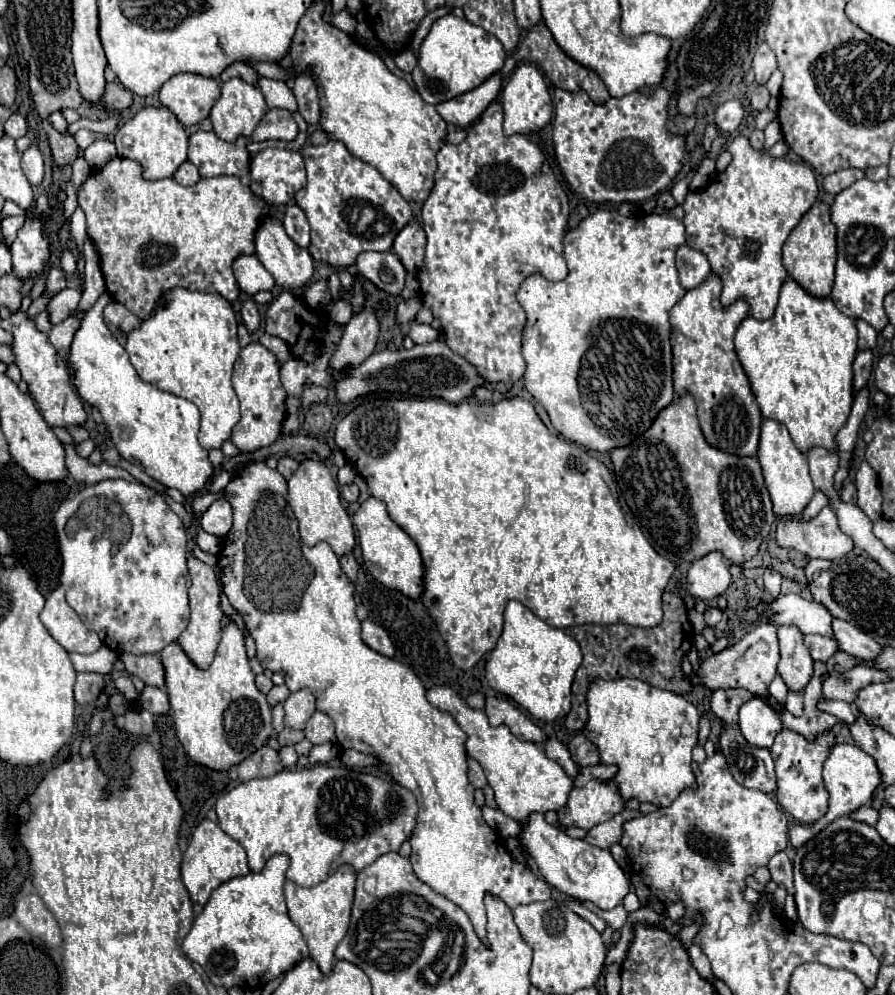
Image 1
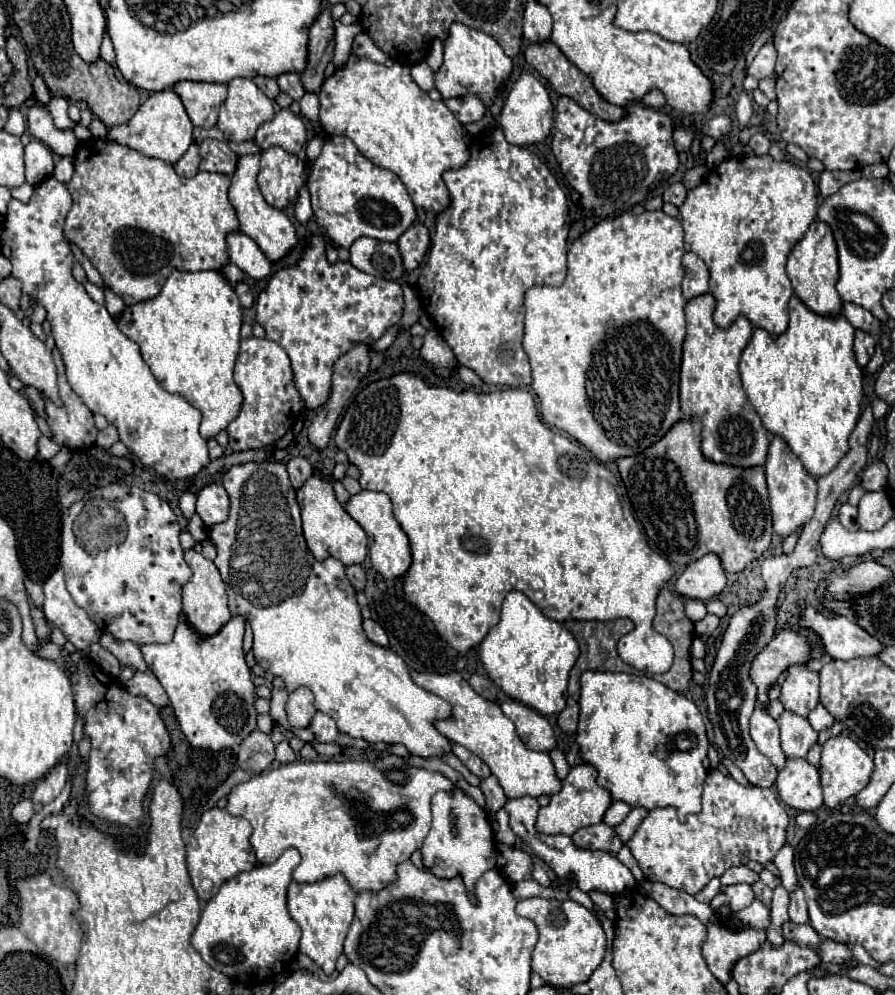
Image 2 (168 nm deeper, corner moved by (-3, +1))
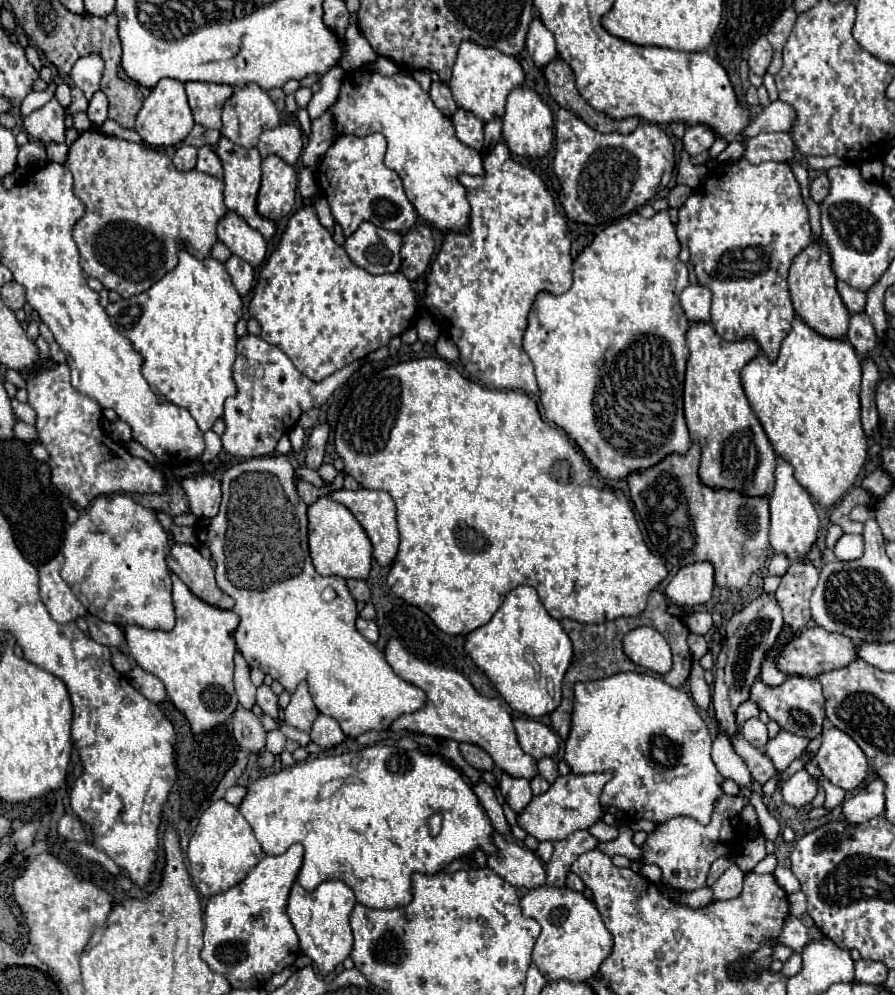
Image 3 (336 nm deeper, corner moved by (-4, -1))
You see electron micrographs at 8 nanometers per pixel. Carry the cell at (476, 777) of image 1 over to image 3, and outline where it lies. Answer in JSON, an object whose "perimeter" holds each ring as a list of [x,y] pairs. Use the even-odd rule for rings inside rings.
{"perimeter":[[[460,743],[460,751],[462,751],[464,759],[466,759],[474,769],[488,769],[488,771],[494,769],[492,757],[490,757],[482,747],[472,745],[472,743]]]}

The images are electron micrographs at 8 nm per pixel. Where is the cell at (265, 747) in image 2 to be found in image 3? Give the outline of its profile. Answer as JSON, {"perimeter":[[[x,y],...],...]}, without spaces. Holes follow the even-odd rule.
{"perimeter":[[[236,707],[232,723],[234,723],[234,739],[240,743],[240,747],[252,753],[260,753],[262,747],[266,745],[266,731],[260,719],[250,709]]]}

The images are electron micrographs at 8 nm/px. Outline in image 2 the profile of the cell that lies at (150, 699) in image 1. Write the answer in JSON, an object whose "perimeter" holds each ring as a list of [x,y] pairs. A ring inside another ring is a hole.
{"perimeter":[[[135,671],[135,677],[125,683],[125,689],[133,695],[141,695],[149,699],[155,707],[165,707],[169,703],[165,689],[151,671]]]}

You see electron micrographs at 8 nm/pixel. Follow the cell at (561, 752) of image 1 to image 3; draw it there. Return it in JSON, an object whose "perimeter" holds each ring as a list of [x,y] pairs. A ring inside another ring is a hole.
{"perimeter":[[[544,757],[544,759],[538,759],[536,765],[538,765],[538,773],[540,773],[544,779],[548,779],[550,783],[554,783],[554,779],[558,777],[556,763],[554,763],[550,757]]]}

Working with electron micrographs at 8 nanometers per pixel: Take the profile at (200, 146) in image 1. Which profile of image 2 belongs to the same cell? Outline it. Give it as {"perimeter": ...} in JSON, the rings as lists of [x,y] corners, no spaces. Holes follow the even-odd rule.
{"perimeter":[[[205,139],[199,143],[199,155],[201,155],[201,165],[199,165],[201,171],[233,175],[233,171],[237,169],[239,157],[229,149],[227,141]]]}

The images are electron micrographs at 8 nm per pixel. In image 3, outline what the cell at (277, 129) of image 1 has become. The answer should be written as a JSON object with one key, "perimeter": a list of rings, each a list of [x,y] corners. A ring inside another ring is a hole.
{"perimeter":[[[282,123],[278,129],[266,129],[260,135],[258,151],[264,157],[278,155],[286,163],[294,165],[302,153],[302,131],[294,123]]]}

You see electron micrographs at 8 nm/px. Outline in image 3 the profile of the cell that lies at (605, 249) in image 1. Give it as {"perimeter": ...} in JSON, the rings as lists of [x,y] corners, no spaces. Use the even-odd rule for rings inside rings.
{"perimeter":[[[658,211],[650,219],[644,219],[638,213],[630,213],[608,225],[580,253],[580,257],[574,261],[574,283],[572,283],[572,287],[562,295],[538,293],[534,307],[528,315],[528,329],[524,333],[524,351],[528,353],[528,357],[532,359],[534,369],[536,369],[544,415],[546,415],[546,419],[550,419],[558,427],[562,427],[576,441],[576,445],[584,451],[586,459],[602,475],[602,479],[626,479],[630,473],[642,471],[646,467],[654,467],[654,463],[660,463],[666,455],[672,455],[672,453],[684,455],[690,449],[688,427],[686,427],[686,421],[682,417],[684,371],[686,371],[686,361],[688,361],[688,359],[684,359],[684,357],[688,357],[686,331],[690,325],[688,325],[688,319],[686,319],[686,315],[678,303],[682,289],[688,285],[688,269],[678,259],[678,251],[680,251],[680,243],[676,239],[676,227],[670,223],[668,211]]]}

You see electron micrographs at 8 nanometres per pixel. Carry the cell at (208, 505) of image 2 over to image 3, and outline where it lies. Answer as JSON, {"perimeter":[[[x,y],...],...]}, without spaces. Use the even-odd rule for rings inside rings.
{"perimeter":[[[200,473],[182,481],[190,513],[194,517],[214,517],[220,507],[220,481],[210,473]]]}

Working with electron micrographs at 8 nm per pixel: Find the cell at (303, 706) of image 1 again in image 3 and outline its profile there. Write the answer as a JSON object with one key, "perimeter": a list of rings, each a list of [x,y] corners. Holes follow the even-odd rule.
{"perimeter":[[[302,681],[296,689],[296,693],[292,695],[288,707],[284,709],[284,721],[300,731],[310,731],[314,719],[318,717],[318,709],[308,693],[308,683]]]}

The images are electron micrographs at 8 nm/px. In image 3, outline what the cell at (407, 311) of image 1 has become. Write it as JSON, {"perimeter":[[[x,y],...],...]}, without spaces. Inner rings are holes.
{"perimeter":[[[244,335],[236,343],[236,361],[232,367],[232,379],[236,383],[236,395],[224,403],[224,423],[226,431],[222,435],[222,445],[230,455],[236,457],[262,457],[272,455],[278,439],[292,429],[298,417],[326,403],[338,385],[342,385],[354,371],[362,367],[362,361],[354,361],[334,375],[314,383],[302,375],[294,363],[274,345],[266,343],[262,337]]]}

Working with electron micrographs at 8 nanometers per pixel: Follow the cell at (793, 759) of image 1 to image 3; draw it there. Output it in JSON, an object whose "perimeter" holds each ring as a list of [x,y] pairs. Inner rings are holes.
{"perimeter":[[[804,769],[794,773],[784,785],[782,785],[782,795],[784,801],[796,809],[808,805],[818,791],[818,783],[814,777],[810,777]]]}

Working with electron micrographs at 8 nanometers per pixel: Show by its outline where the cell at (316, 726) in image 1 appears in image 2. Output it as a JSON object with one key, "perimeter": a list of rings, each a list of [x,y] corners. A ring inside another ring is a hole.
{"perimeter":[[[315,713],[309,729],[315,733],[315,739],[319,743],[335,743],[335,739],[339,735],[333,717],[329,717],[327,713]]]}

